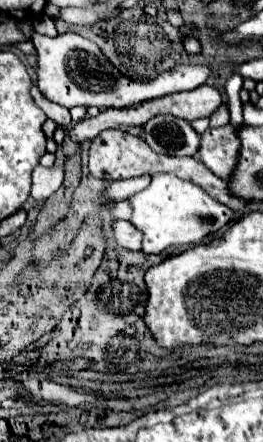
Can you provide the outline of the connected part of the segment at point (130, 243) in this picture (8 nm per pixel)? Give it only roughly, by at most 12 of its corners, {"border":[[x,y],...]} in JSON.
{"border":[[113,221],[115,243],[141,249],[141,233],[129,221]]}

